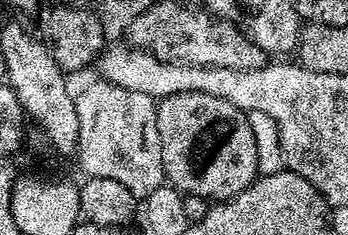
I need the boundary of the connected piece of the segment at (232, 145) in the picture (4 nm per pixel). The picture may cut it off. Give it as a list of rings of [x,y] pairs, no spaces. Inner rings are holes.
[[[182,92],[164,96],[158,101],[157,134],[161,134],[161,162],[166,183],[189,196],[200,196],[209,202],[231,200],[254,184],[259,176],[257,144],[253,142],[253,130],[248,113],[237,106],[217,98],[213,94]]]

